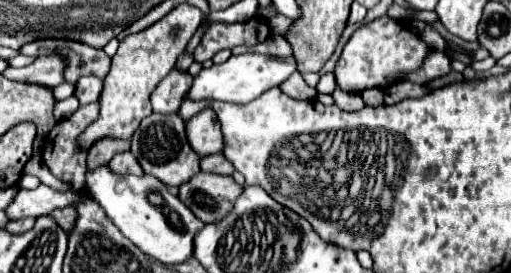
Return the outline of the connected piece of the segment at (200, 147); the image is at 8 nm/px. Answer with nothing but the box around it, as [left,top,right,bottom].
[186,107,222,157]

